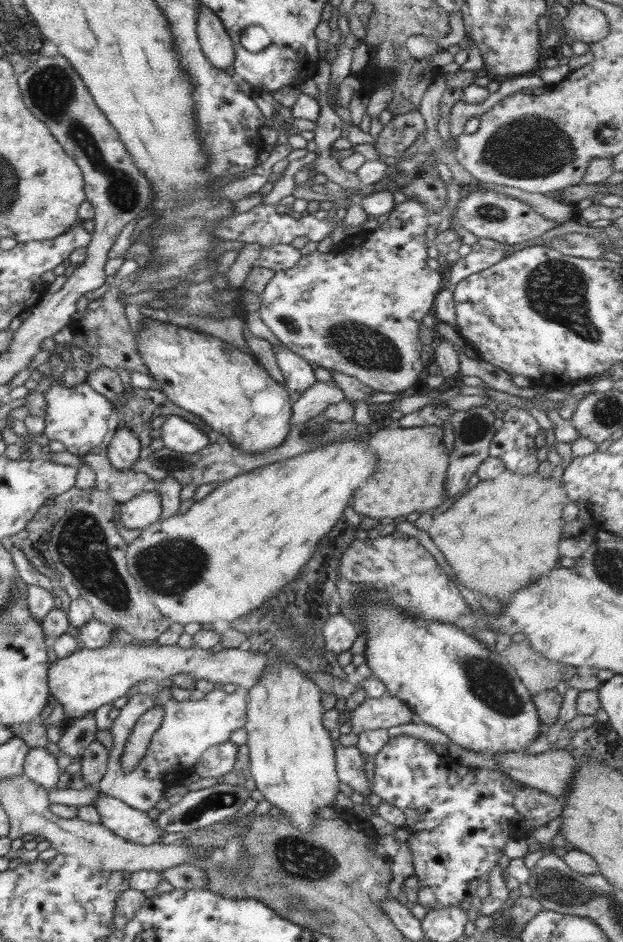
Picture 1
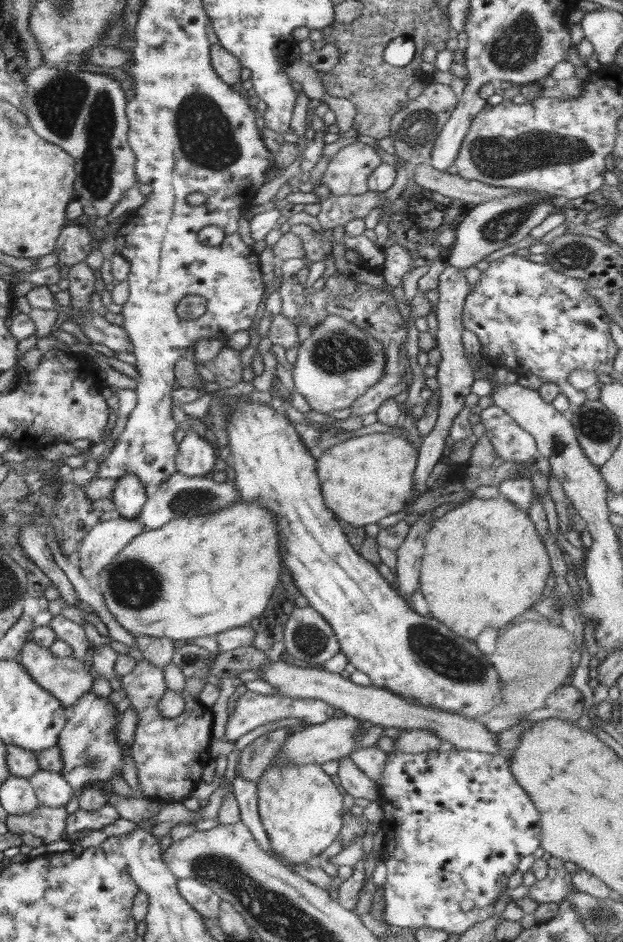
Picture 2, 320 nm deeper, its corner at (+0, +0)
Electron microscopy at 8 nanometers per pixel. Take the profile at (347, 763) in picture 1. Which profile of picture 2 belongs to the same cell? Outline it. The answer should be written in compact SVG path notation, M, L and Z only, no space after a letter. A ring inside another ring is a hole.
M349 756L338 761L339 769L335 779L342 791L354 798L366 798L372 802L381 798L378 783L366 776Z

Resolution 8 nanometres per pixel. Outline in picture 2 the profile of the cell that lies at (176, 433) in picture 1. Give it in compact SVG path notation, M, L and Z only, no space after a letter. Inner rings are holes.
M190 433L179 443L175 456L176 470L188 477L212 476L217 451L201 434Z

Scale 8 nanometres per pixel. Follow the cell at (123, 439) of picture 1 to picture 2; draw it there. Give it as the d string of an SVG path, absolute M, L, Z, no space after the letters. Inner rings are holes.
M130 473L120 477L112 490L110 499L114 502L120 517L137 518L143 509L147 496L145 487L136 475Z

